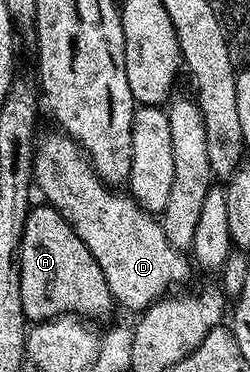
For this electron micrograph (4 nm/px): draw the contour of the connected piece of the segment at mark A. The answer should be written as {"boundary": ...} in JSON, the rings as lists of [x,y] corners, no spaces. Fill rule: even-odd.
{"boundary":[[[31,206],[22,233],[22,247],[18,250],[20,301],[27,320],[45,321],[71,313],[91,317],[115,310],[108,281],[104,281],[104,273],[100,273],[100,265],[96,265],[96,257],[88,253],[88,245],[76,237],[72,225],[64,221],[55,207],[41,206]]]}

